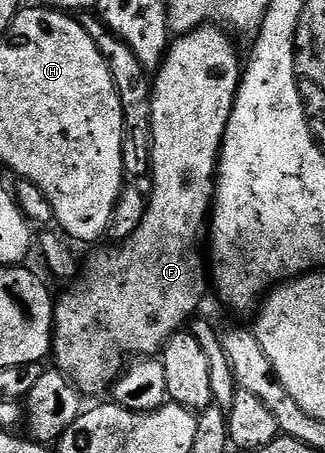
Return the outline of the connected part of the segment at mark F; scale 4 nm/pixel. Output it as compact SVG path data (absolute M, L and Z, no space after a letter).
M206 25L172 40L152 80L153 192L148 192L143 221L139 221L139 229L120 245L109 245L113 247L95 252L86 263L84 260L79 271L81 284L56 300L51 359L57 362L54 363L56 370L65 372L73 380L82 396L108 392L123 371L125 355L156 356L168 339L198 314L197 306L205 295L205 283L207 287L207 271L201 268L197 238L206 234L211 218L221 138L225 136L243 70L242 60L237 60L237 51L224 33L220 26Z

